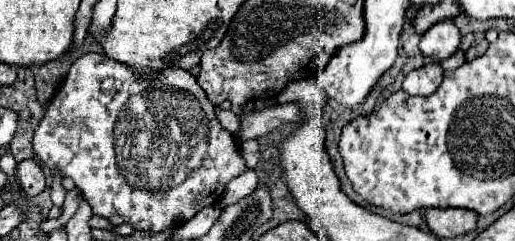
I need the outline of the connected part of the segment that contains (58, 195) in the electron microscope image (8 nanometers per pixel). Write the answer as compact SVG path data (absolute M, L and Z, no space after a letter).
M53 175L53 183L51 183L51 199L55 205L63 205L63 199L65 199L65 189L61 185L61 175Z

